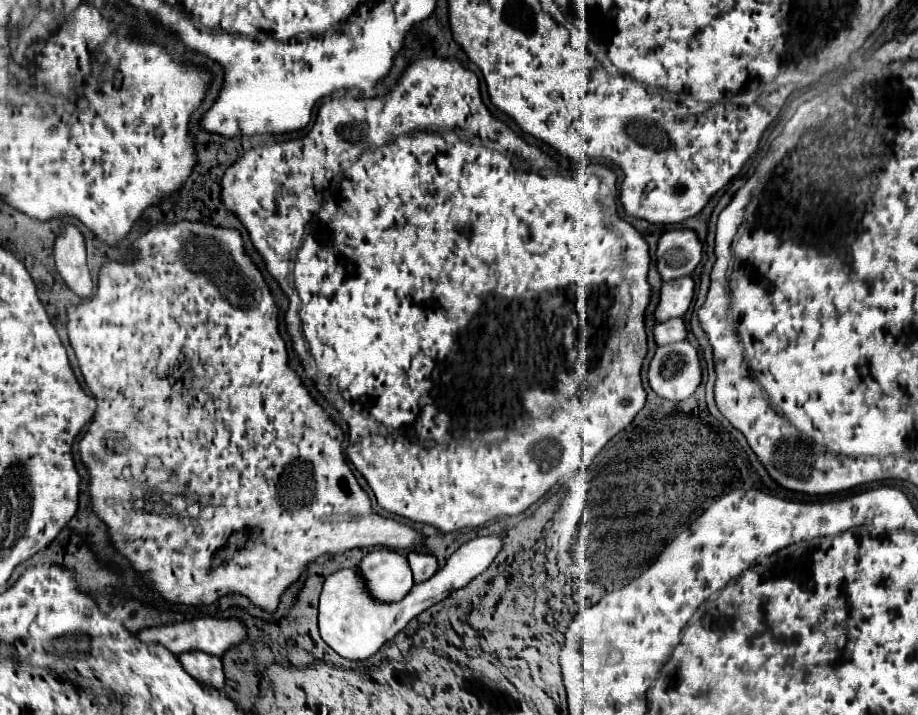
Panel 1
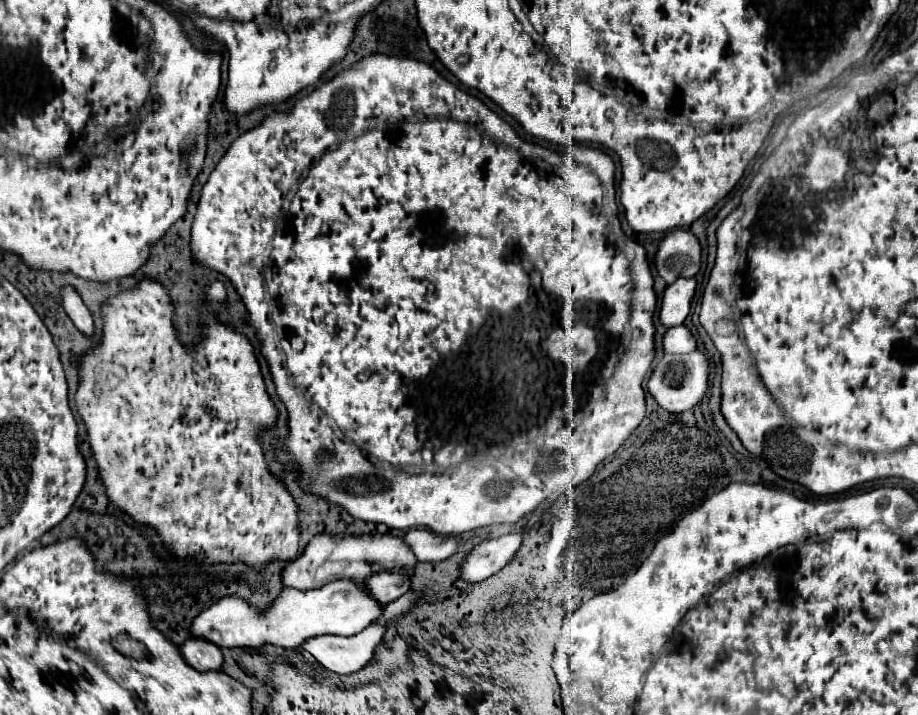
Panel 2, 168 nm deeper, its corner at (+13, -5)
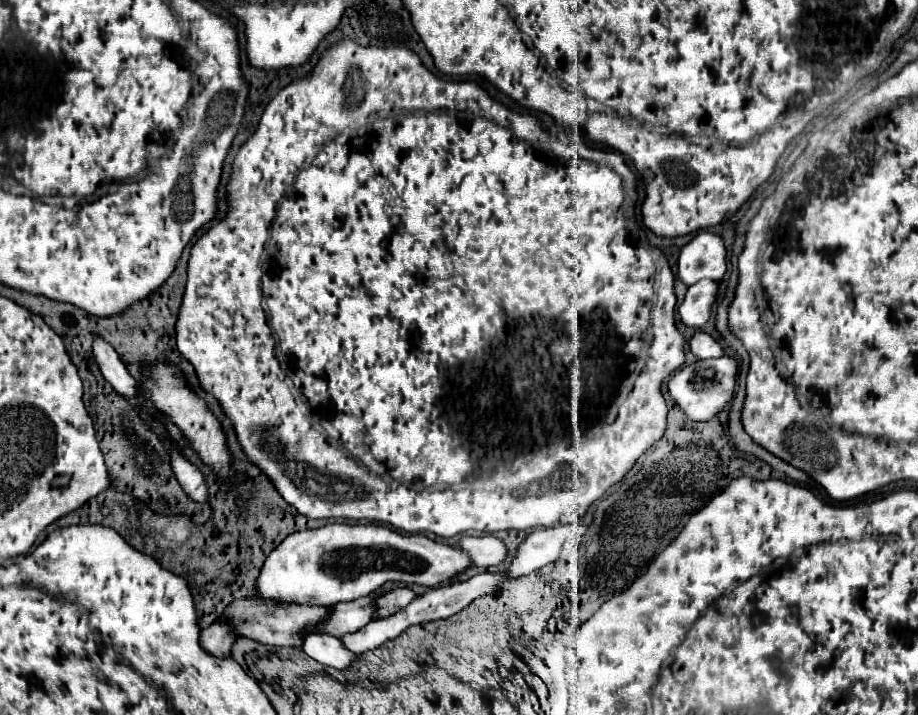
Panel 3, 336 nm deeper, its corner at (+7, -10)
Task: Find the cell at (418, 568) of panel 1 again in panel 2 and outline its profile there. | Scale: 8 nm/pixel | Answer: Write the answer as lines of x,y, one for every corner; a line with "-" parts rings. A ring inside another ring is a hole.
379,572
367,578
365,590
371,598
375,598
381,606
387,606
389,602
397,600
411,588
411,580
405,574
393,574
393,572

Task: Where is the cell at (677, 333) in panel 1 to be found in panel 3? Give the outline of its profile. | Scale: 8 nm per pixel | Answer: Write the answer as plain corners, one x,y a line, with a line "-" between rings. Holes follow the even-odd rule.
697,331
691,341
689,341
689,349
697,359
709,359
709,357
721,357
723,349
721,345
707,333

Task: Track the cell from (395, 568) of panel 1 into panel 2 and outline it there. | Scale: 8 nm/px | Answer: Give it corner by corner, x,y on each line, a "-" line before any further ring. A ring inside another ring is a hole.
335,580
319,590
301,592
295,588
283,588
265,610
257,610
239,596
225,596
219,602
213,602
193,620
191,636
207,638
221,648
259,648
263,644
273,644
295,650
307,638
321,634
353,636
367,628
381,612
383,606
367,596
363,584
353,584
351,580

